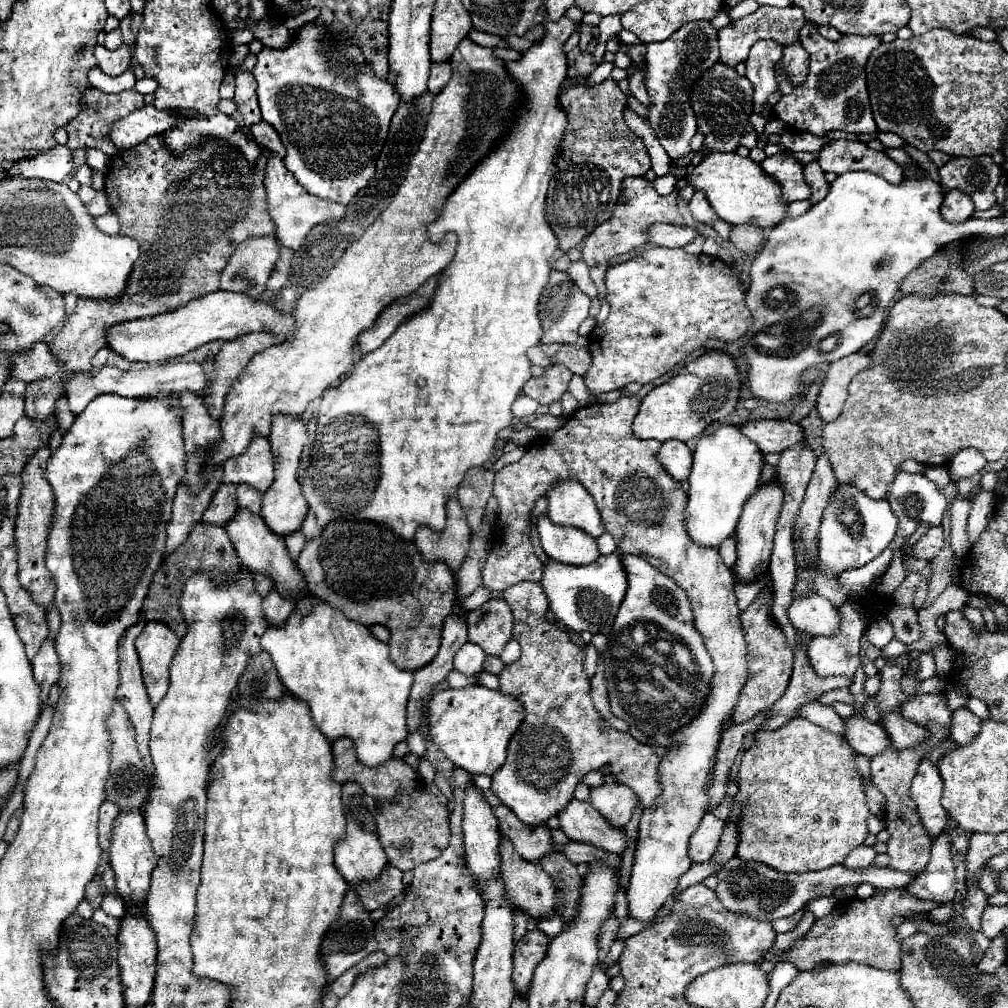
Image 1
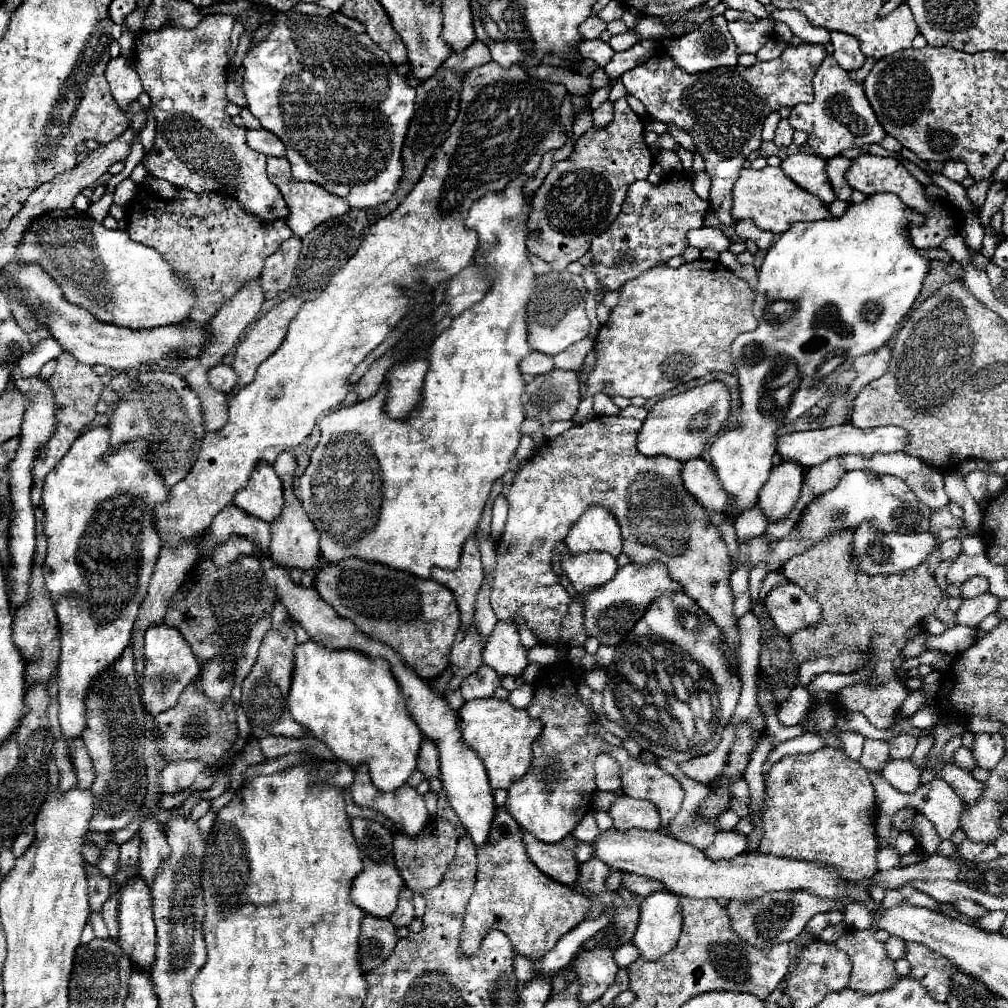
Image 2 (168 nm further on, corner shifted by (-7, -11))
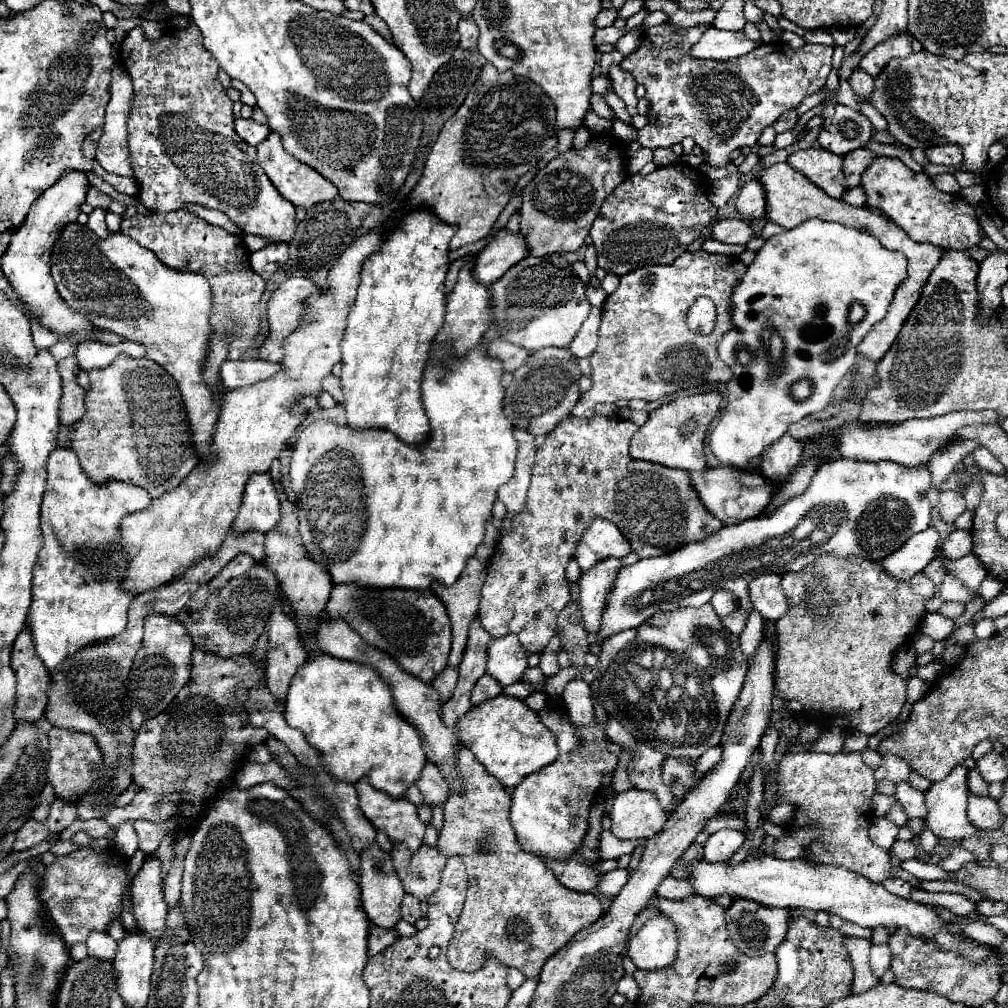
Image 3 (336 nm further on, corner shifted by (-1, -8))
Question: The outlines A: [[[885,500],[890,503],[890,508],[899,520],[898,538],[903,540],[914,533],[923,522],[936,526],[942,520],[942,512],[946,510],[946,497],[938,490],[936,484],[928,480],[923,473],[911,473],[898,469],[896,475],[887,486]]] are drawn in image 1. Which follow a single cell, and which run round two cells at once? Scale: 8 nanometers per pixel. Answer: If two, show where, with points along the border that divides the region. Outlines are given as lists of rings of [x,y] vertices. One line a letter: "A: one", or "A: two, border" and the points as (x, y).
A: one

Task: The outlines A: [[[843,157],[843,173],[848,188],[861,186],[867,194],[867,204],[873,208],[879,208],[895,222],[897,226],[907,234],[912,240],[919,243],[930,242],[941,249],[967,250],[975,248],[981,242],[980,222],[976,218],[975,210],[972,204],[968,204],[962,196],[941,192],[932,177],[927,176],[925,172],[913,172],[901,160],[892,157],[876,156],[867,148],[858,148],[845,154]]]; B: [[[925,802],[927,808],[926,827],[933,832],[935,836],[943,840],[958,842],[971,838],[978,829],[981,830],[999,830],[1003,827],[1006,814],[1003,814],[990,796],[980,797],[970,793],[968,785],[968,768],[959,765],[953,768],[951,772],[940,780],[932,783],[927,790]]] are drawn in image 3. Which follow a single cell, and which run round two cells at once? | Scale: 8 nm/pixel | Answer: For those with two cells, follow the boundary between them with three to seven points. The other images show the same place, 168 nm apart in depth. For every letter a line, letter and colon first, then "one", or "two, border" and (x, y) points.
A: two, border (878, 157), (863, 171), (860, 185)
B: two, border (970, 793), (967, 796), (966, 813), (968, 819), (977, 829)

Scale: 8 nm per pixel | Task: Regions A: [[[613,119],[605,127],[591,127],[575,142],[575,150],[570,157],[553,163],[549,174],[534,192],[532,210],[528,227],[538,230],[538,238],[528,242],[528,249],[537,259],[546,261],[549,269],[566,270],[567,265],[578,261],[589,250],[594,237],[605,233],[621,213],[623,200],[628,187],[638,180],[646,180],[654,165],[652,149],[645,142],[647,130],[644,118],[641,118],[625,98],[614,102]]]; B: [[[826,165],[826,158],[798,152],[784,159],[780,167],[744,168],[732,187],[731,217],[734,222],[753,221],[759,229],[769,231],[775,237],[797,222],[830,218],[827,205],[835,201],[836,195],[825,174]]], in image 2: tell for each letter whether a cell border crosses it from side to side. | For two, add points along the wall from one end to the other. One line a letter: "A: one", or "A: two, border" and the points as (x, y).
A: one
B: two, border (780, 167), (800, 188), (816, 196), (826, 205)

